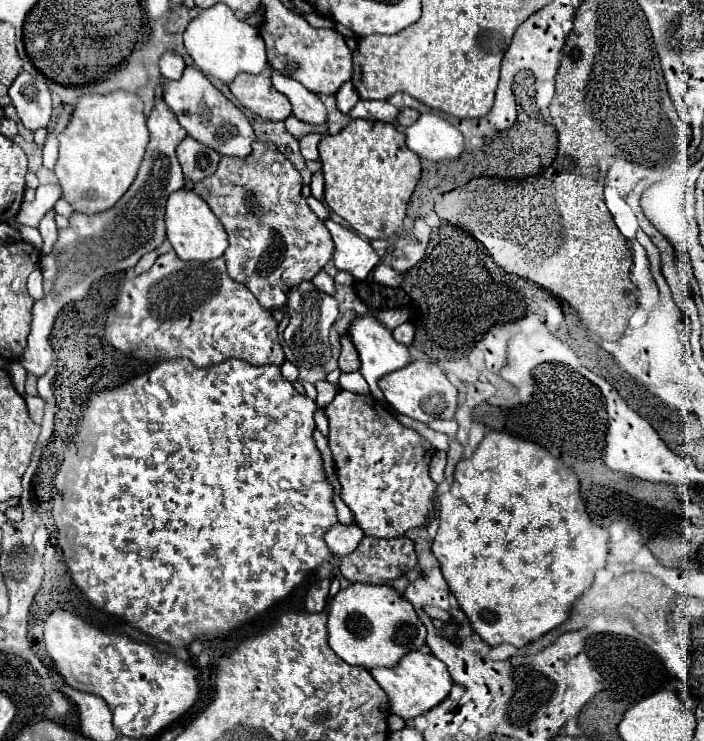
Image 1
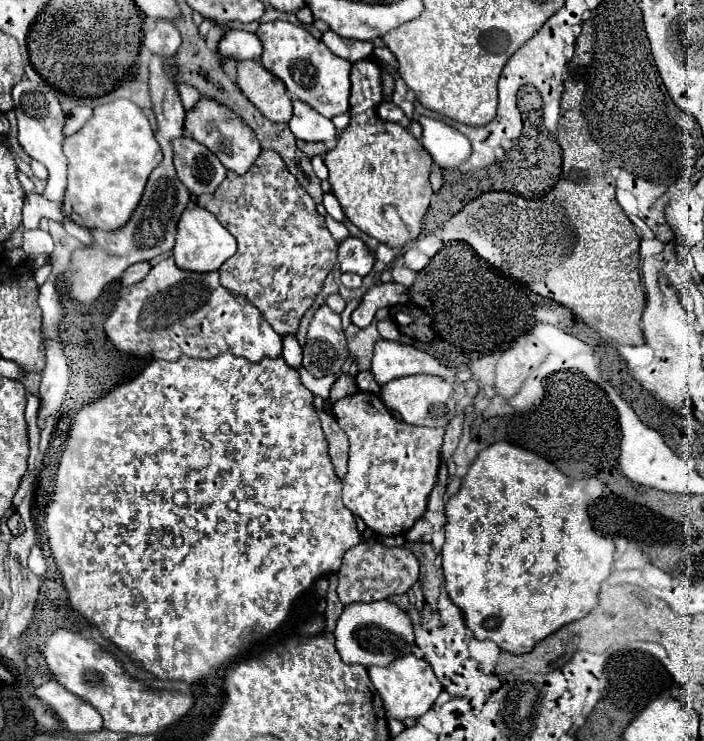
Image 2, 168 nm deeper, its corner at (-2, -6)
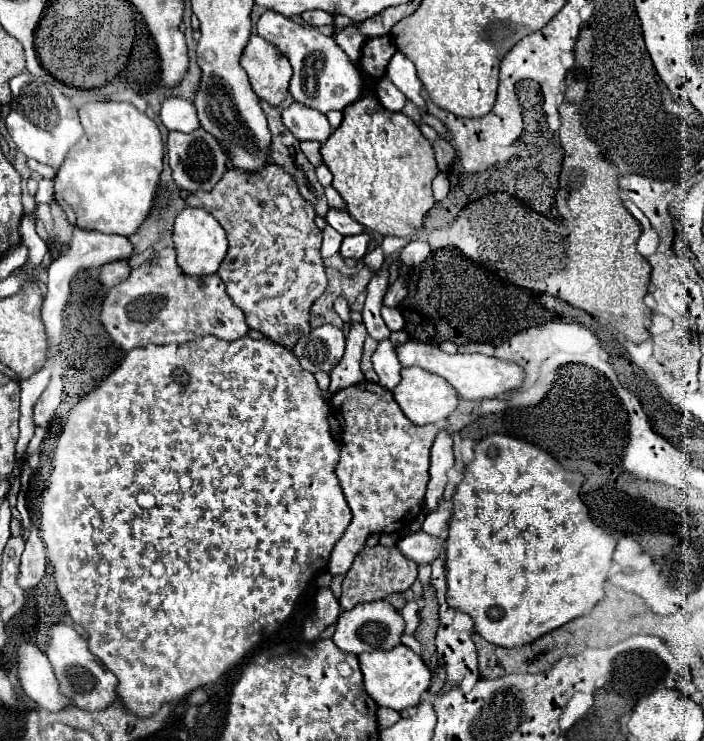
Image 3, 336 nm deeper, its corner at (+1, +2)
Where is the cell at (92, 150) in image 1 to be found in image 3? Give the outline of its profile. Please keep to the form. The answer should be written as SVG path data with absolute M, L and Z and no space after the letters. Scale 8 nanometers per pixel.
M88 102L80 108L84 136L70 148L54 176L54 196L72 226L104 234L136 234L148 218L164 168L164 146L158 126L130 102Z

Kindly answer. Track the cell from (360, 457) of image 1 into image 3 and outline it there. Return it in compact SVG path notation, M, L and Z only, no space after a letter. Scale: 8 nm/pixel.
M360 382L358 386L344 388L330 398L330 404L334 418L340 422L342 428L342 448L340 448L340 462L336 466L336 476L342 484L346 502L352 508L352 522L346 528L344 536L336 542L328 562L328 572L336 576L336 574L346 574L350 570L356 554L364 548L364 542L370 534L396 532L406 526L406 520L408 524L412 524L418 512L422 512L426 484L430 478L428 476L430 448L440 428L436 424L428 424L428 426L410 424L410 420L406 420L396 400L392 398L392 392L382 388L380 384L374 384L372 388L370 382Z

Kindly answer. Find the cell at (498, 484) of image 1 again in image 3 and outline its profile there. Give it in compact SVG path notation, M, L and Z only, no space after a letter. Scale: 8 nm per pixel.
M490 434L474 446L474 458L464 468L464 480L458 484L458 488L452 496L454 510L452 510L452 518L450 518L450 534L446 540L446 570L448 570L446 580L448 580L448 604L454 610L466 612L474 620L476 632L482 638L486 638L488 642L492 642L496 646L504 646L504 648L526 646L526 644L538 640L540 636L568 624L570 620L588 614L604 598L604 582L606 582L608 570L612 566L612 552L616 548L616 538L612 534L604 532L600 526L596 526L590 520L588 508L580 500L582 480L584 480L582 474L564 470L546 450L542 450L526 440L520 440L520 438L512 438L506 434Z

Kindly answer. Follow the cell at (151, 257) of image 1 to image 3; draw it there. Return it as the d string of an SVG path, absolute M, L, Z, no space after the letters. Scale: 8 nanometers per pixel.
M114 262L114 264L104 264L100 268L100 282L106 288L112 288L116 284L120 284L122 280L126 280L130 276L130 266L128 262Z

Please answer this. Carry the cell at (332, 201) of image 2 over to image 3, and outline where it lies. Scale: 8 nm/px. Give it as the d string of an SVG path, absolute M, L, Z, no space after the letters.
M330 208L328 216L326 216L326 222L336 230L340 232L342 236L352 236L352 234L360 234L362 232L362 226L358 222L354 222L354 218L344 212L344 210L334 210Z

